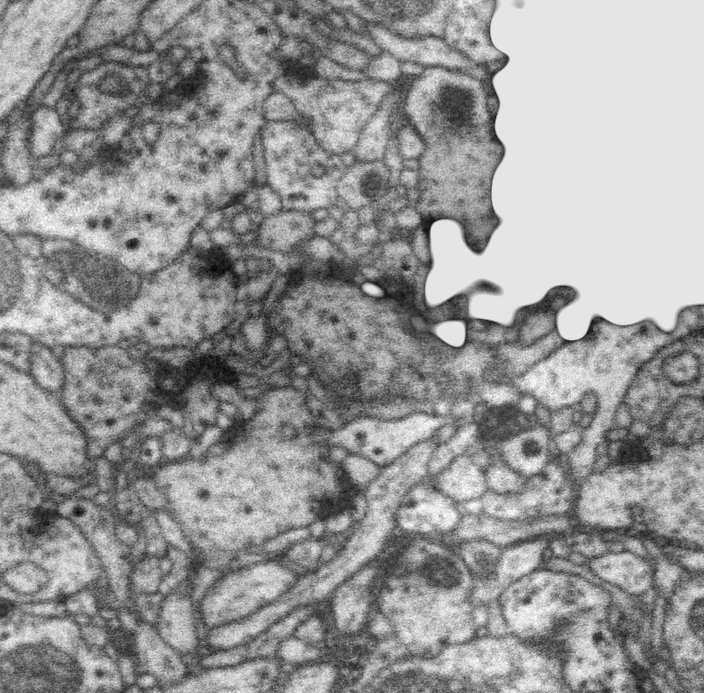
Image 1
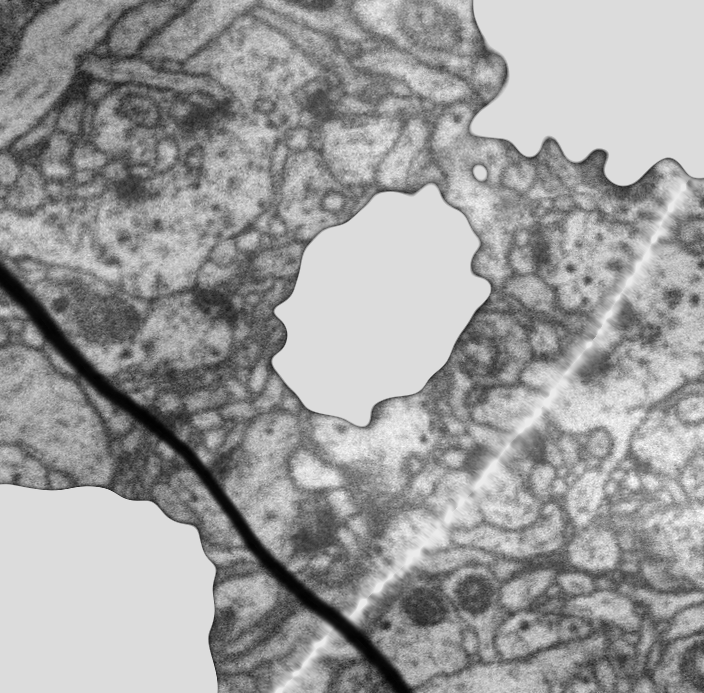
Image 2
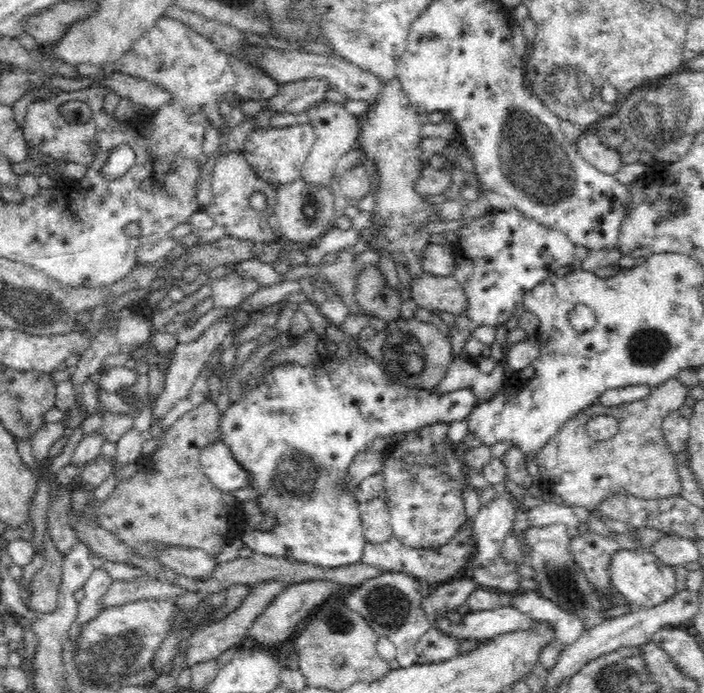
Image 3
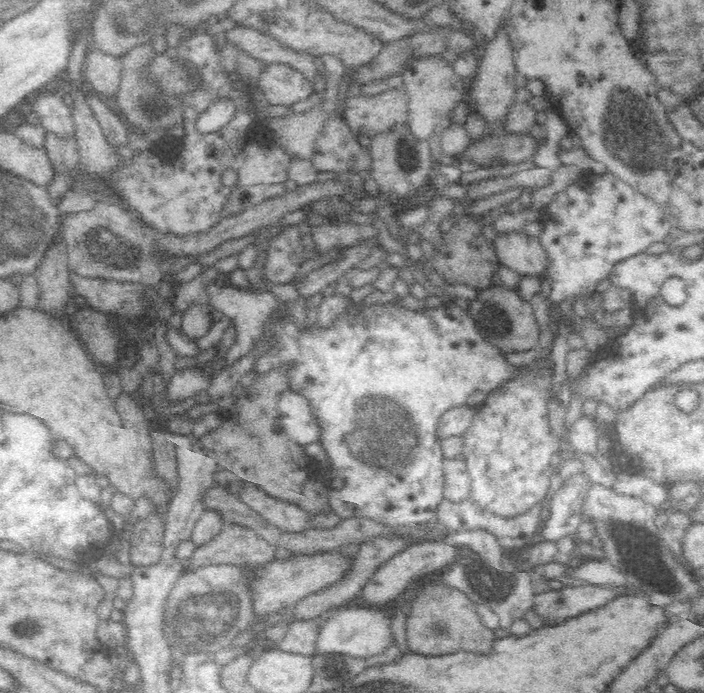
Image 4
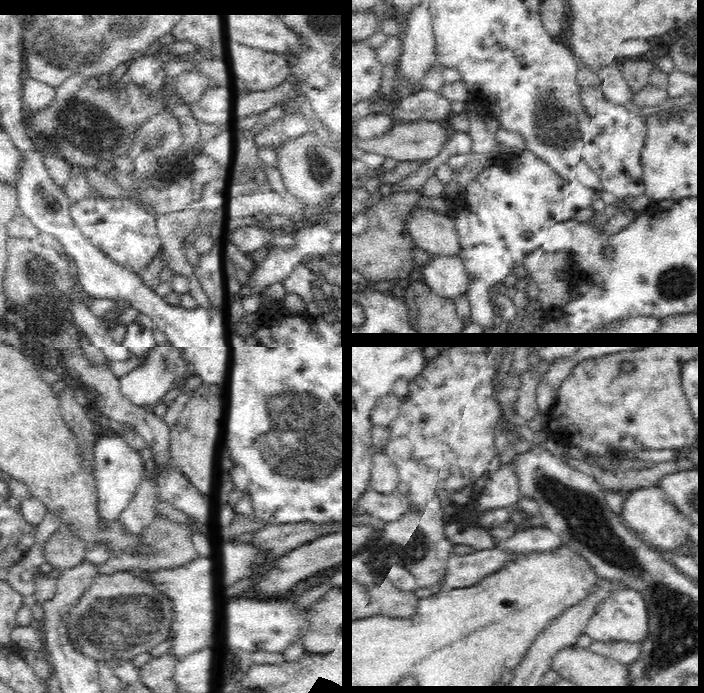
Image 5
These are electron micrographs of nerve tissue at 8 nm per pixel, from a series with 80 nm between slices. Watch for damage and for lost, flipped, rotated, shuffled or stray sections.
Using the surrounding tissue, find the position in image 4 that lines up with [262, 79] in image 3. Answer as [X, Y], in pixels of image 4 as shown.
[367, 34]

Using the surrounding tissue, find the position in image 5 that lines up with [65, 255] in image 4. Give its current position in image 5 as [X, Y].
[4, 279]

